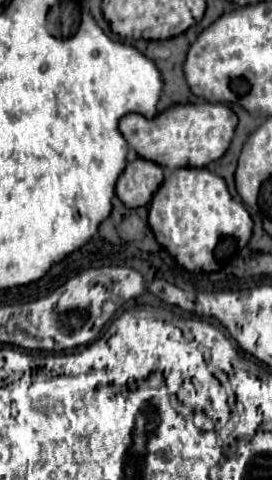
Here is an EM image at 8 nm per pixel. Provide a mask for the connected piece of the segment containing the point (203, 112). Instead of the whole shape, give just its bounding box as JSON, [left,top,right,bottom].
[120,102,238,169]

